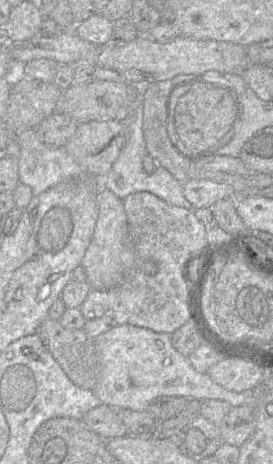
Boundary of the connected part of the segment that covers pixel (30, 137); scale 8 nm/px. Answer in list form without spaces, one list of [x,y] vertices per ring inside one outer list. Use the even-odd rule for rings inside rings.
[[[35,129],[18,133],[18,138],[21,146],[17,158],[19,182],[29,186],[34,196],[60,183],[88,176],[65,147],[46,146]]]

